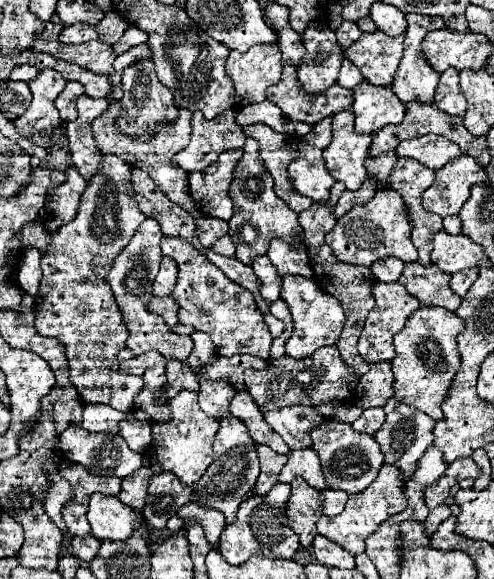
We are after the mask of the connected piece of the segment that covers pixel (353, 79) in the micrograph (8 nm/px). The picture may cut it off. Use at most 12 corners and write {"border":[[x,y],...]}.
{"border":[[344,61],[338,85],[356,87],[366,79],[360,71]]}

